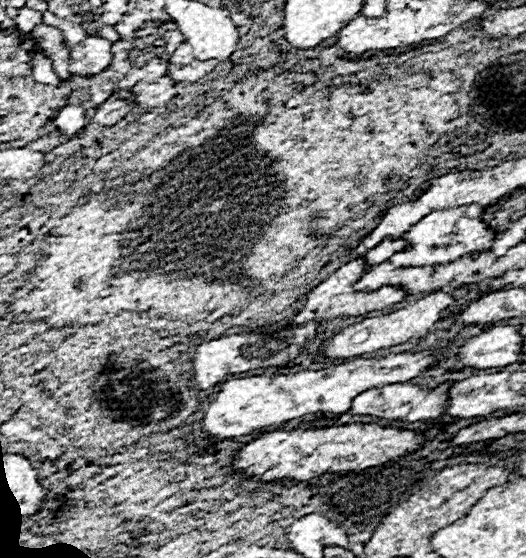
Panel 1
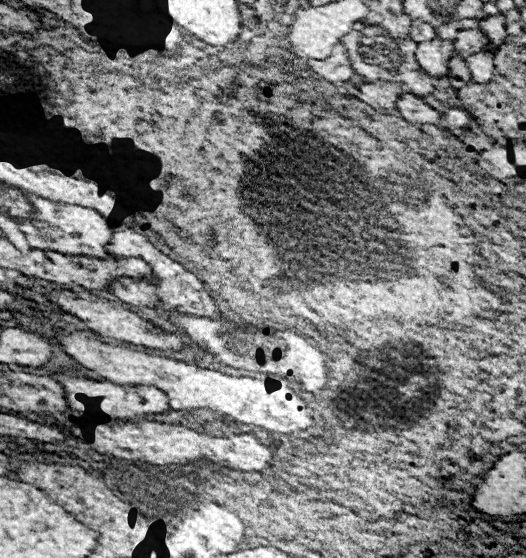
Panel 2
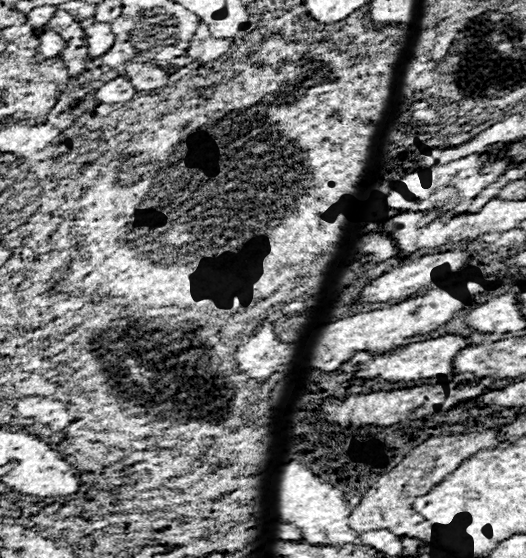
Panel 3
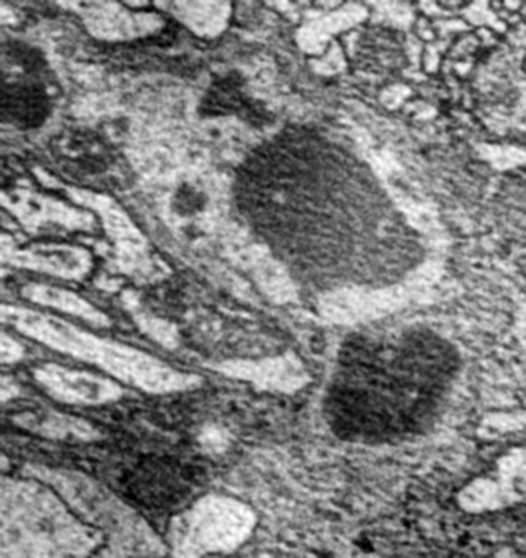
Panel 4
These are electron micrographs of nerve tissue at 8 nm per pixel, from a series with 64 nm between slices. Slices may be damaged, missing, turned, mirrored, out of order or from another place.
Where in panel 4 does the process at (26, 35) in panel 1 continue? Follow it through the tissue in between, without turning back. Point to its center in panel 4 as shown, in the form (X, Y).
(489, 40)

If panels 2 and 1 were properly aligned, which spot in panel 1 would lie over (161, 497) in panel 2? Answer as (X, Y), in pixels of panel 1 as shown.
(364, 497)

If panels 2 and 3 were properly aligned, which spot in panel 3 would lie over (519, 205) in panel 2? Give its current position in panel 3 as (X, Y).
(18, 187)

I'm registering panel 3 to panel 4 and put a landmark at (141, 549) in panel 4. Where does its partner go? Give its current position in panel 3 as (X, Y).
(375, 519)

